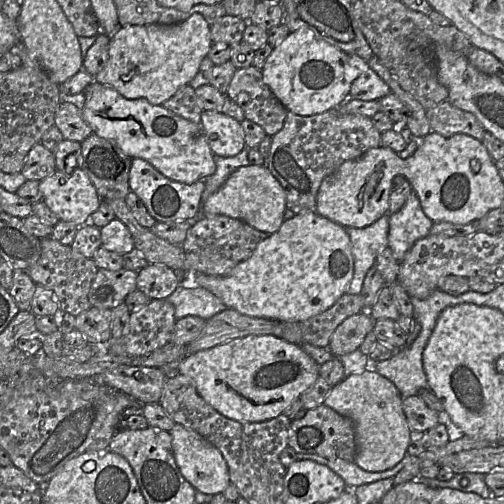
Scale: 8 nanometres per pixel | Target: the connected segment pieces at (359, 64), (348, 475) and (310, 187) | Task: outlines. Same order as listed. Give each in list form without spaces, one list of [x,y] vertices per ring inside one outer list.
[[[351,54],[349,55],[349,63],[358,69],[359,75],[351,84],[347,100],[380,100],[391,93],[389,86],[364,59]]]
[[[298,453],[300,458],[314,459],[319,464],[323,464],[337,473],[350,489],[358,486],[376,482],[386,478],[394,478],[396,474],[408,463],[417,459],[417,456],[409,456],[408,454],[394,467],[382,472],[368,472],[358,467],[353,462],[342,459],[327,459],[317,454]]]
[[[333,108],[312,116],[288,111],[283,127],[271,139],[265,167],[283,187],[287,208],[295,214],[302,214],[316,212],[316,196],[323,179],[344,162],[355,160],[367,150],[379,147],[381,133],[371,118]]]

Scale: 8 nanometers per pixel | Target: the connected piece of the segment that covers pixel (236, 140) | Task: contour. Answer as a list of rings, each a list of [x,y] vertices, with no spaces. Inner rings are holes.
[[[202,111],[199,124],[214,155],[233,157],[246,147],[241,123],[223,112]]]

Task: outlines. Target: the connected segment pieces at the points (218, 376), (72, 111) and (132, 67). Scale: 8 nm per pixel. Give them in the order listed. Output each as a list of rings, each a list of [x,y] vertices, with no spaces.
[[[248,335],[232,339],[206,350],[185,355],[174,365],[173,373],[190,377],[200,397],[223,416],[248,423],[270,420],[285,410],[311,387],[319,375],[317,364],[298,344],[273,335]]]
[[[70,102],[60,103],[55,114],[54,126],[66,140],[82,142],[93,134],[83,117],[82,109]]]
[[[200,14],[176,24],[119,26],[110,35],[107,64],[94,80],[114,88],[126,99],[145,99],[152,105],[162,105],[195,77],[212,43],[210,25]]]

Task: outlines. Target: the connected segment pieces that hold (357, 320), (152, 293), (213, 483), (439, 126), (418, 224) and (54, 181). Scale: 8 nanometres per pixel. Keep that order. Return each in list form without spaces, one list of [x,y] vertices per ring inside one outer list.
[[[368,311],[349,316],[335,329],[327,348],[336,357],[353,352],[373,330],[374,321]]]
[[[148,264],[137,271],[137,290],[152,299],[167,299],[179,286],[179,276],[163,264]]]
[[[175,423],[170,433],[173,456],[184,479],[195,491],[208,495],[224,494],[231,482],[228,466],[221,452],[198,433],[181,424]]]
[[[444,101],[426,110],[430,130],[444,137],[466,134],[481,141],[486,130],[470,112],[461,110],[449,101]]]
[[[412,190],[403,207],[389,215],[388,247],[393,256],[401,261],[416,241],[430,234],[433,224]]]
[[[76,169],[71,173],[55,171],[39,183],[47,206],[61,221],[84,225],[102,199],[86,172]]]

